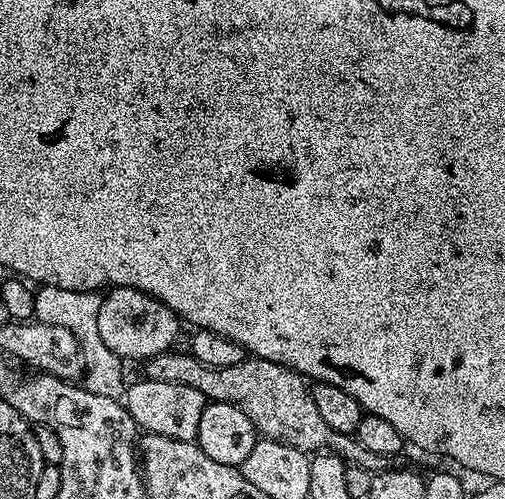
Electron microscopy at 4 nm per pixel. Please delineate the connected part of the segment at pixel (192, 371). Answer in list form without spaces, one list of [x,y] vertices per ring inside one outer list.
[[[168,351],[148,357],[145,362],[146,380],[161,383],[181,383],[201,391],[208,402],[220,401],[235,405],[255,424],[264,438],[297,447],[306,453],[331,452],[350,465],[364,467],[372,473],[382,472],[387,461],[381,455],[366,450],[352,434],[333,431],[325,419],[318,414],[311,388],[302,374],[293,372],[283,364],[248,356],[246,361],[233,363],[233,367],[209,367],[201,363],[190,352]]]

